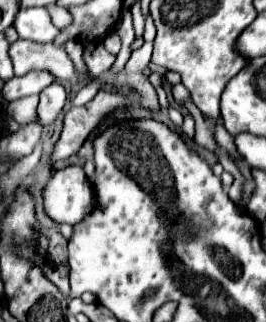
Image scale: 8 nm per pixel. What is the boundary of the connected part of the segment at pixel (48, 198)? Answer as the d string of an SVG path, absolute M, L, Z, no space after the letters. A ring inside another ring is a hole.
M71 165L51 175L43 189L43 209L55 223L79 223L95 207L95 195L83 167Z

